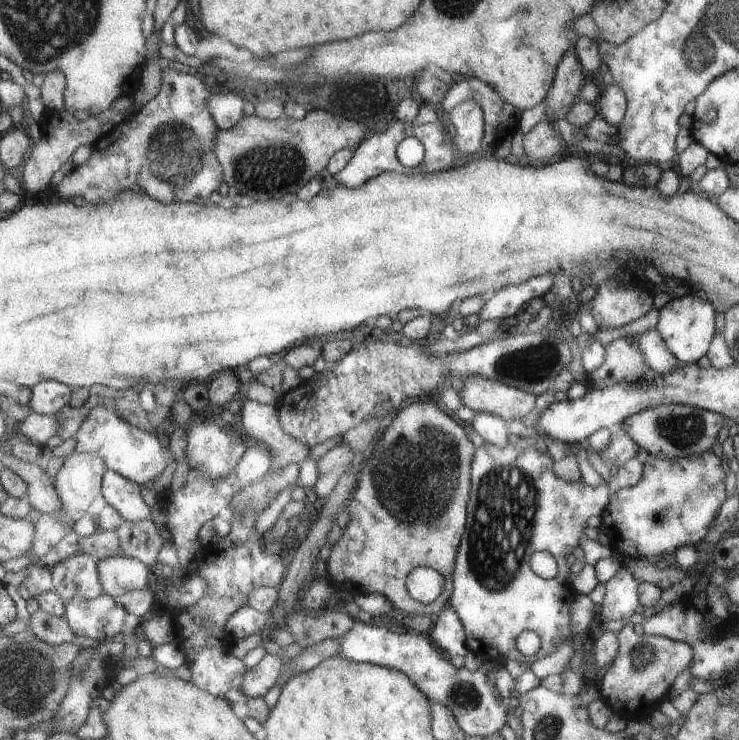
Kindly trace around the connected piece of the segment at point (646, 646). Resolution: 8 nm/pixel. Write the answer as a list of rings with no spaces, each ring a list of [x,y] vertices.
[[[625,624],[615,636],[618,644],[616,656],[599,682],[598,695],[615,715],[626,722],[643,721],[658,708],[673,678],[691,663],[691,648],[685,642],[636,634],[629,624]]]

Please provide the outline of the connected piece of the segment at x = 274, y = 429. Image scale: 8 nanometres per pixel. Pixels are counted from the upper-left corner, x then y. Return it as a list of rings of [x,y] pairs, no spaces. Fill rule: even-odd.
[[[244,399],[236,422],[246,436],[269,446],[273,454],[271,470],[281,470],[289,464],[301,463],[311,454],[309,444],[283,430],[276,404],[261,404]]]

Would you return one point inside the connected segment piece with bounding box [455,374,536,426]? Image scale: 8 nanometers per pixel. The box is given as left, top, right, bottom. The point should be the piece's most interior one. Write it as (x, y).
(481, 395)

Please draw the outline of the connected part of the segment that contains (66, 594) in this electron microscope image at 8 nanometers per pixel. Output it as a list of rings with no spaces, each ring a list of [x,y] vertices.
[[[77,553],[57,563],[52,575],[54,590],[66,603],[77,596],[93,599],[104,594],[98,560],[87,553]]]

